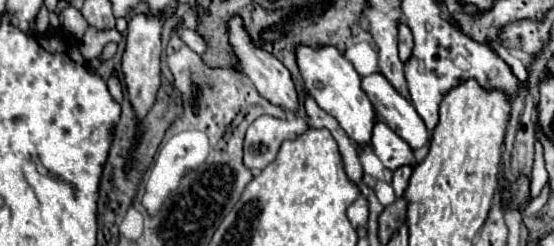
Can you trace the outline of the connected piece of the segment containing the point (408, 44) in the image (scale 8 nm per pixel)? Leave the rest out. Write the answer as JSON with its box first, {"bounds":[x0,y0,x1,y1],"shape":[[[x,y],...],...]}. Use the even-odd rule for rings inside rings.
{"bounds":[399,21,413,61],"shape":[[[401,21],[399,23],[399,57],[403,61],[407,61],[411,57],[411,49],[413,49],[413,35],[411,29]]]}

